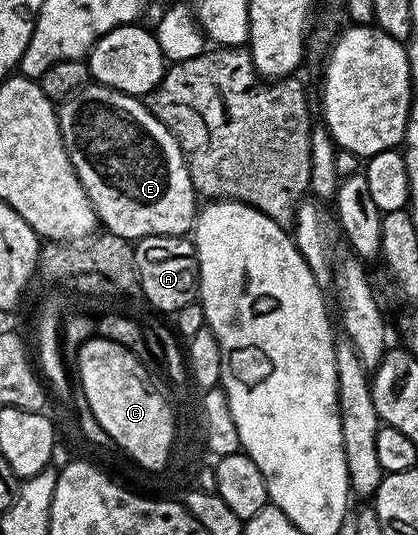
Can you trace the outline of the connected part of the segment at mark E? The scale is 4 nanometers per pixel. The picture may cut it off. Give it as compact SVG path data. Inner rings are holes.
M87 84L75 94L69 94L57 107L57 112L64 148L72 168L92 208L98 213L99 223L109 233L137 240L153 234L186 236L193 231L200 198L190 179L182 150L172 132L152 116L141 97L113 90L111 86Z

